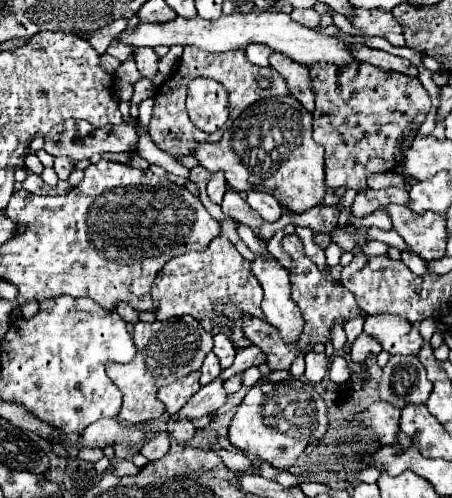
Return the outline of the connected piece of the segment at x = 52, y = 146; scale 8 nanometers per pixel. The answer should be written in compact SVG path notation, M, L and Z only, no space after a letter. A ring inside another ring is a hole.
M64 120L56 128L44 136L46 146L44 150L52 156L68 156L72 160L82 160L90 158L92 154L102 154L102 152L132 152L138 146L138 130L130 122L114 124L108 128L96 128L84 120Z

